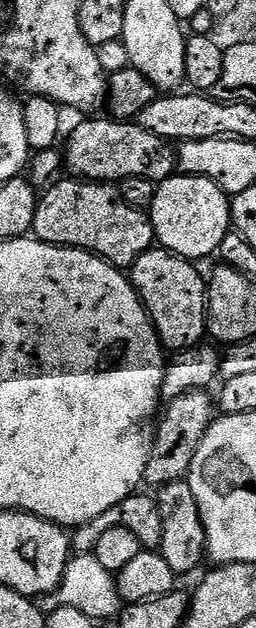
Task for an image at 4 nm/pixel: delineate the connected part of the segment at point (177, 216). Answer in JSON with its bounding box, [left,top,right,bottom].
[149,173,232,261]

